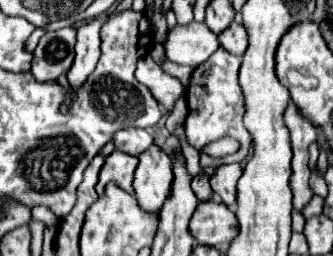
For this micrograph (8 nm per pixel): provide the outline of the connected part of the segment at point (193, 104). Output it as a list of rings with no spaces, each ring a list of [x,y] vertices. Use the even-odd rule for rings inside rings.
[[[220,48],[220,50],[216,50],[216,54],[212,54],[208,58],[208,62],[204,62],[202,66],[198,66],[192,72],[192,76],[190,76],[190,86],[188,86],[188,94],[186,94],[188,116],[186,116],[186,122],[184,122],[188,144],[194,146],[196,150],[200,150],[208,142],[218,140],[222,136],[232,136],[232,138],[240,140],[240,144],[242,144],[242,148],[238,150],[238,154],[224,156],[224,158],[210,158],[206,154],[200,154],[200,166],[202,168],[220,166],[220,164],[232,164],[232,162],[242,162],[248,156],[252,138],[250,138],[248,130],[244,130],[244,124],[242,124],[244,96],[240,94],[240,84],[238,84],[240,62],[242,62],[242,56],[230,54],[224,48]]]

